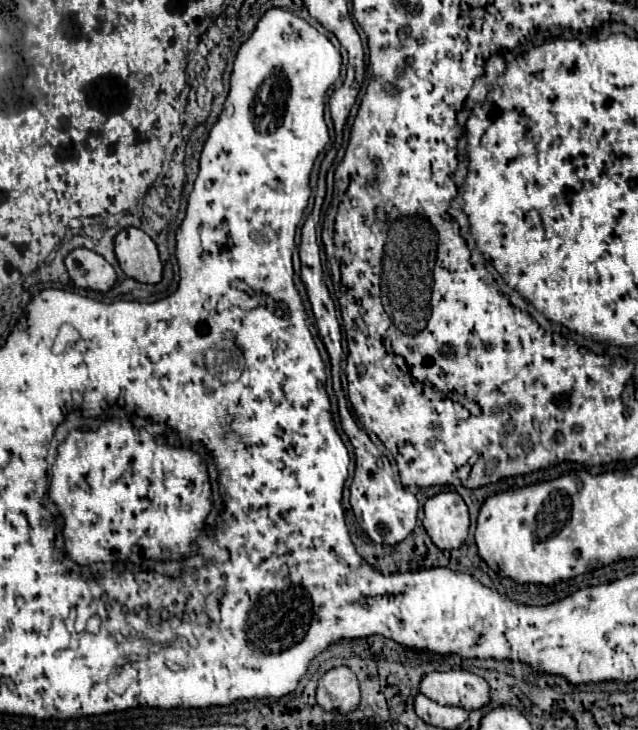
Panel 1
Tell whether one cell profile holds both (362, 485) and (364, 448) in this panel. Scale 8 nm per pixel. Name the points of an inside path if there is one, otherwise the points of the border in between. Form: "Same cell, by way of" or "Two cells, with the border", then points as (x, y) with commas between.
Same cell, by way of (359, 466)

